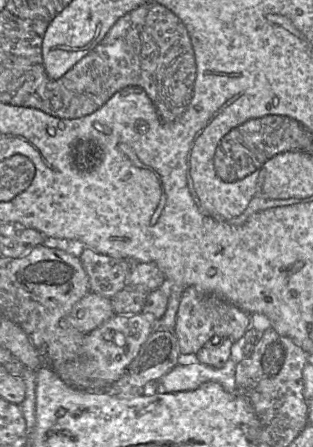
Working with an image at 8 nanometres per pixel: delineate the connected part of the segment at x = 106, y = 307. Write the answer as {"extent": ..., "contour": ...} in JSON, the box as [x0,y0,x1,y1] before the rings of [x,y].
{"extent":[59,291,114,334],"contour":[[[89,291],[77,301],[65,318],[59,322],[62,328],[76,328],[83,334],[96,329],[114,316],[110,298]]]}

